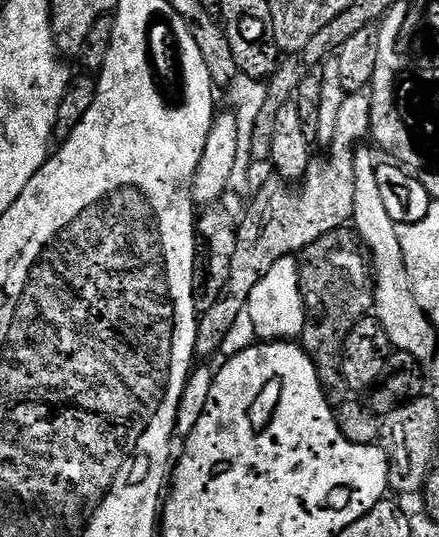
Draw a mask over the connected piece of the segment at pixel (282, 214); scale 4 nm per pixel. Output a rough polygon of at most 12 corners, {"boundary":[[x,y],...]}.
{"boundary":[[347,94],[302,187],[273,177],[238,223],[222,296],[195,356],[218,355],[280,261],[343,230],[370,96]]}

